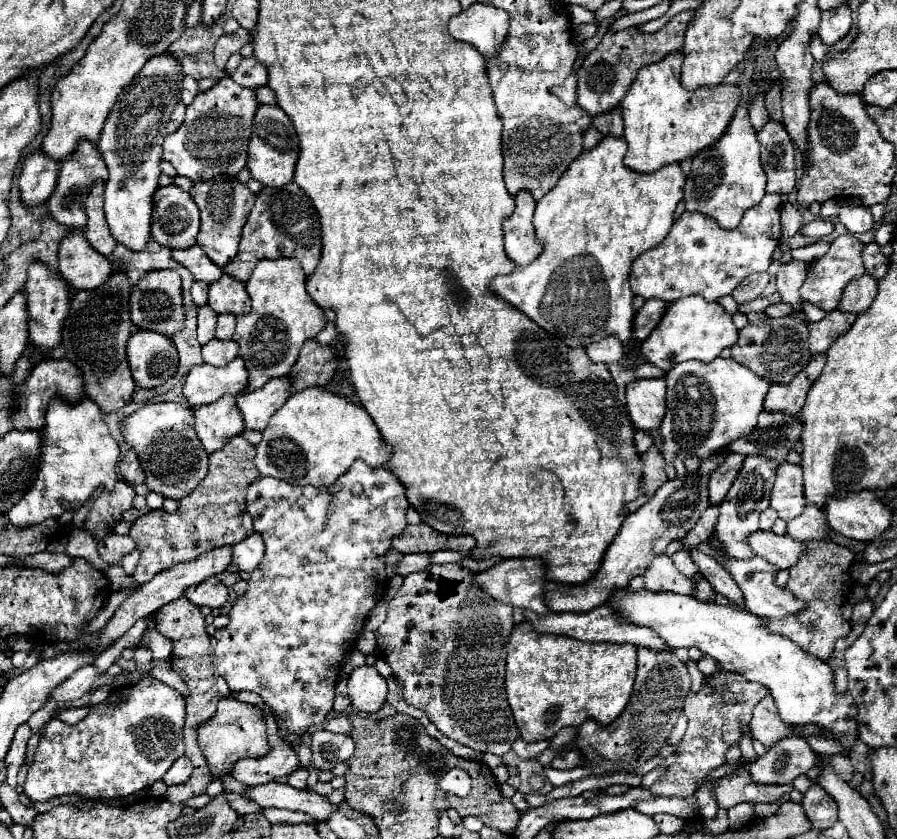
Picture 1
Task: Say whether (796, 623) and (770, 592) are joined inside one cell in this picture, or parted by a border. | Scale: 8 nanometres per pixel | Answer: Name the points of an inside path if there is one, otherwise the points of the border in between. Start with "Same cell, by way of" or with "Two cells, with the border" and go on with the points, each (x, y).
Two cells, with the border (764, 619), (781, 619), (791, 614), (798, 614), (807, 607), (807, 603), (804, 600), (797, 598), (786, 587)

